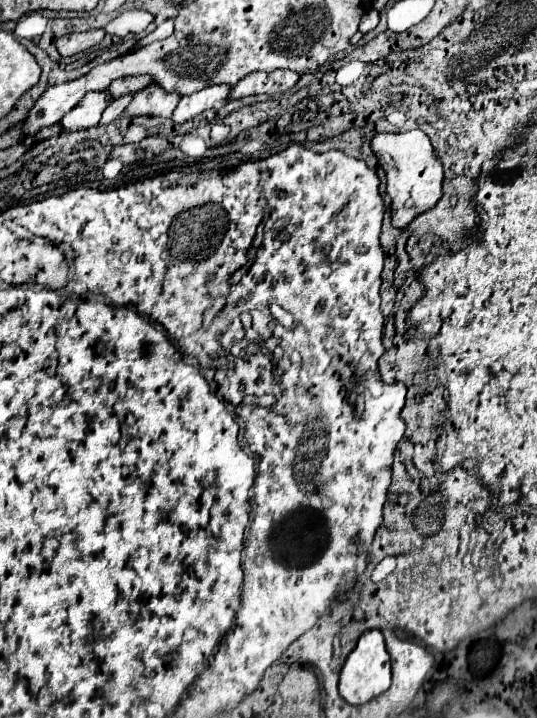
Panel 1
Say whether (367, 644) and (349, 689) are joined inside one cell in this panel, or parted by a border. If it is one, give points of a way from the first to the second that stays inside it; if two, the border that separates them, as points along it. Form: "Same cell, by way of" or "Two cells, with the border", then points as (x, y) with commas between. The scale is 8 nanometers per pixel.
Same cell, by way of (356, 665)

